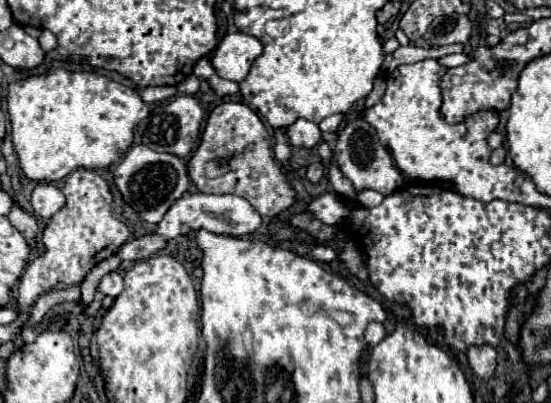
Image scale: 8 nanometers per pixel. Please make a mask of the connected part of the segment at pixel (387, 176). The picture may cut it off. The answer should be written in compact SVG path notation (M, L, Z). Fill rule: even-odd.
M355 118L355 120L347 122L345 128L339 132L339 138L335 144L335 160L337 160L337 166L341 168L341 172L353 182L357 192L371 188L371 190L381 192L383 196L389 196L403 186L403 176L393 166L391 154L387 152L385 146L381 146L375 128L369 122L365 122L363 118Z

